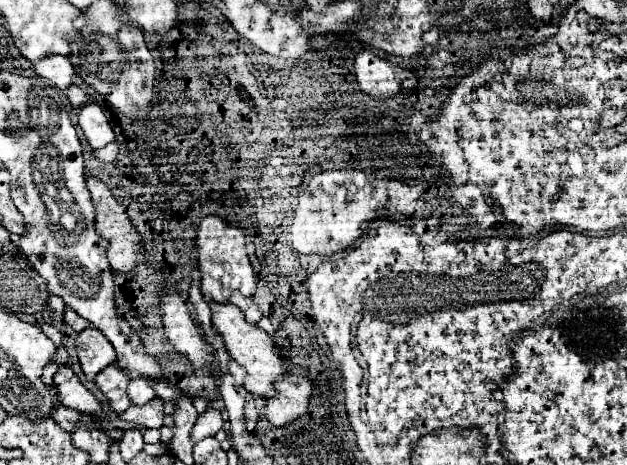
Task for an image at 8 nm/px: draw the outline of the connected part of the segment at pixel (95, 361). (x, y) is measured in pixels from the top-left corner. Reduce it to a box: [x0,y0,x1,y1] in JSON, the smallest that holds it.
[75,327,117,379]

